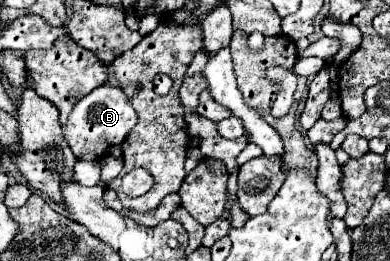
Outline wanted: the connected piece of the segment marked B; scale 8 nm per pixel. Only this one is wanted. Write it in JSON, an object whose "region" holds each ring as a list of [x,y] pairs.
{"region":[[[102,84],[74,106],[64,126],[64,136],[78,160],[100,160],[106,156],[110,146],[124,142],[134,124],[136,124],[136,112],[132,110],[126,94],[118,86]]]}

